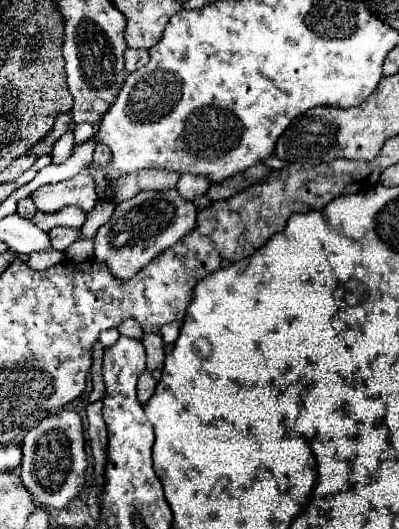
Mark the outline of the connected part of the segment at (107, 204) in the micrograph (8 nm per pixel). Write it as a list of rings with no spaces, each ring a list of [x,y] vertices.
[[[97,201],[95,209],[87,213],[87,219],[85,219],[83,227],[79,229],[81,237],[83,239],[93,239],[95,233],[97,233],[97,229],[109,221],[113,209],[115,209],[115,203],[113,201]]]

